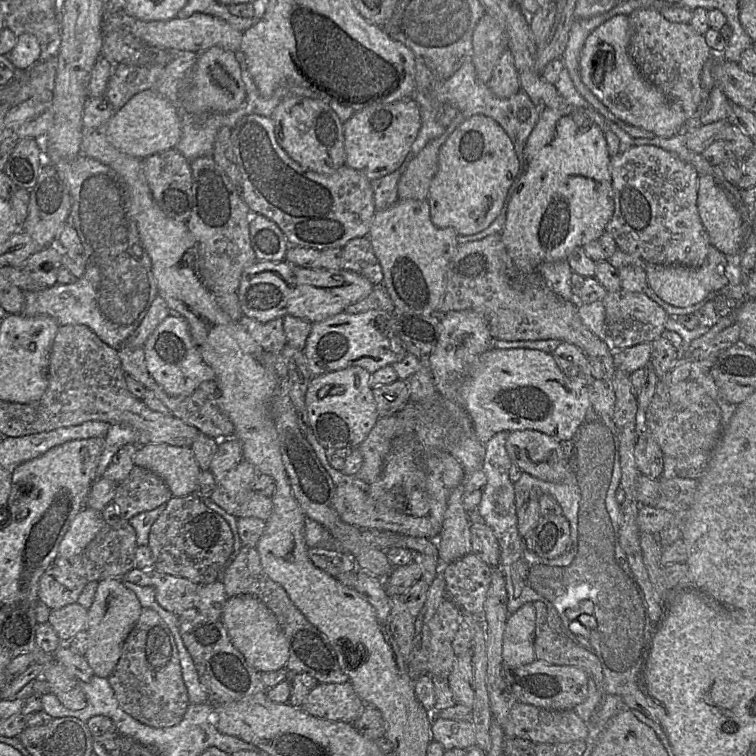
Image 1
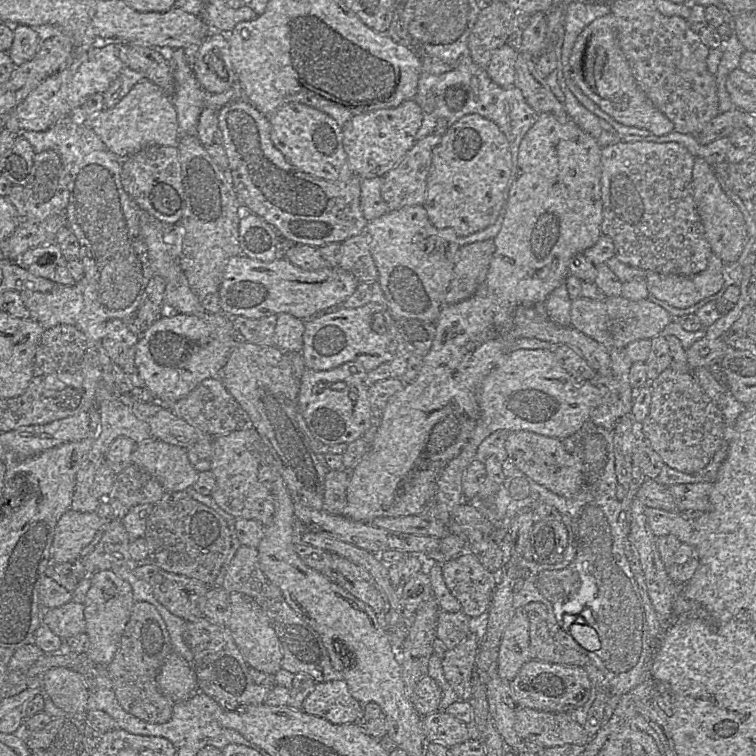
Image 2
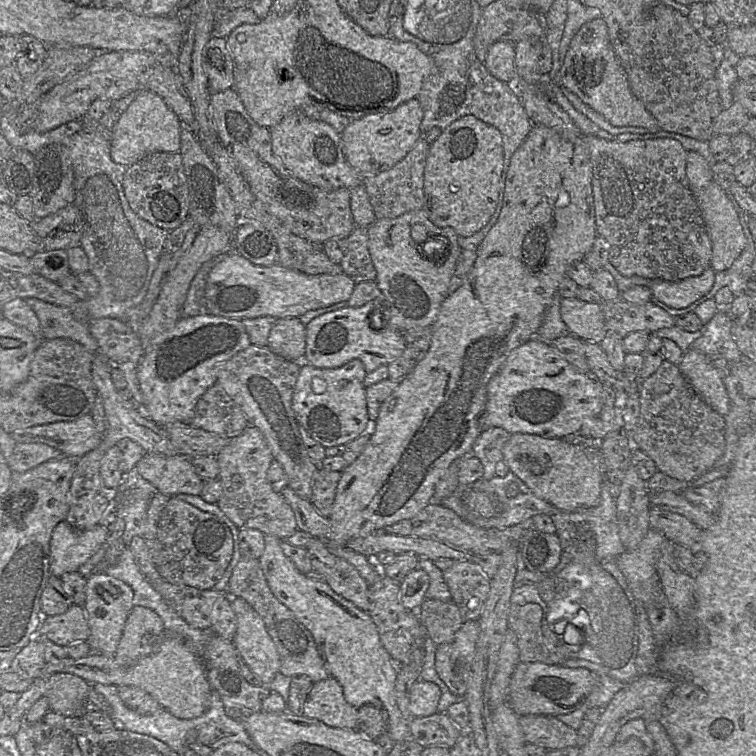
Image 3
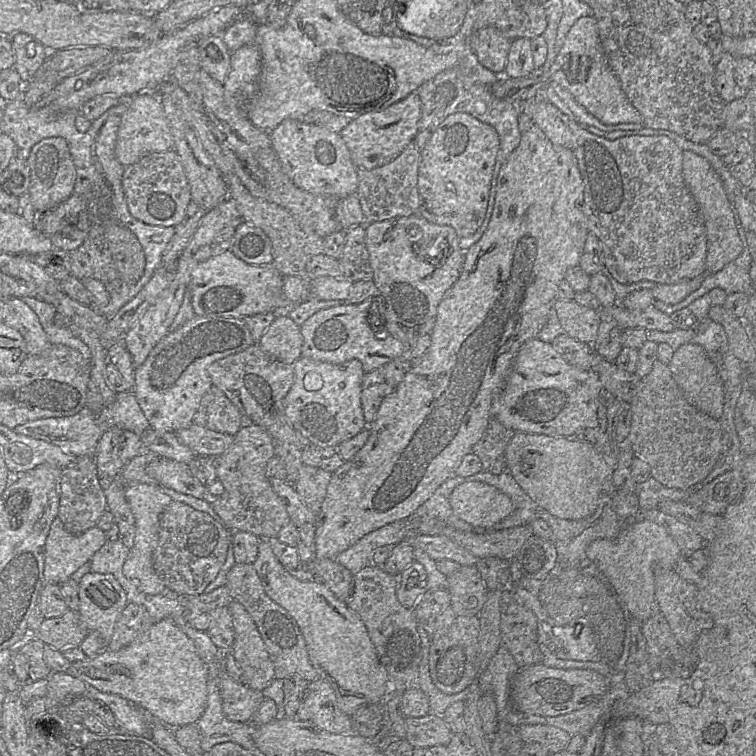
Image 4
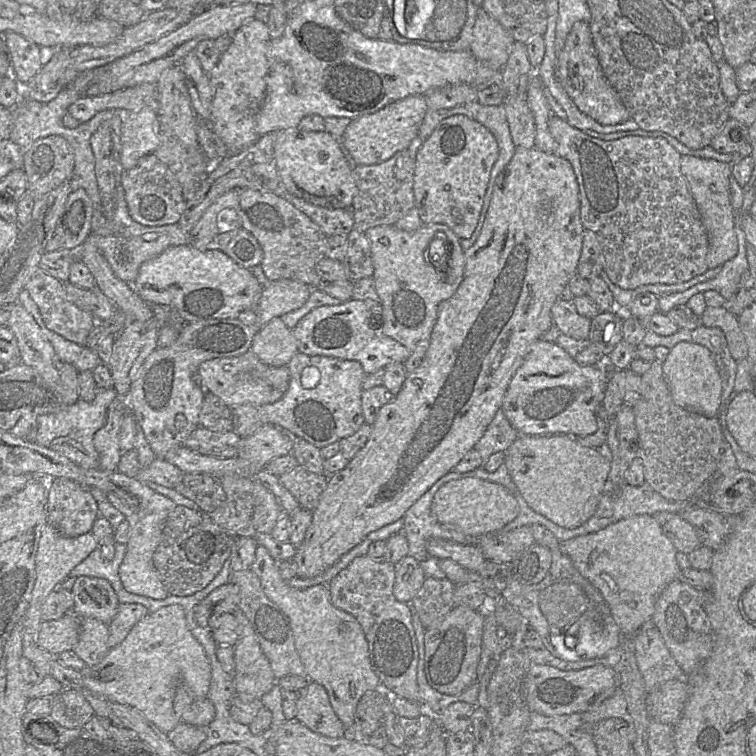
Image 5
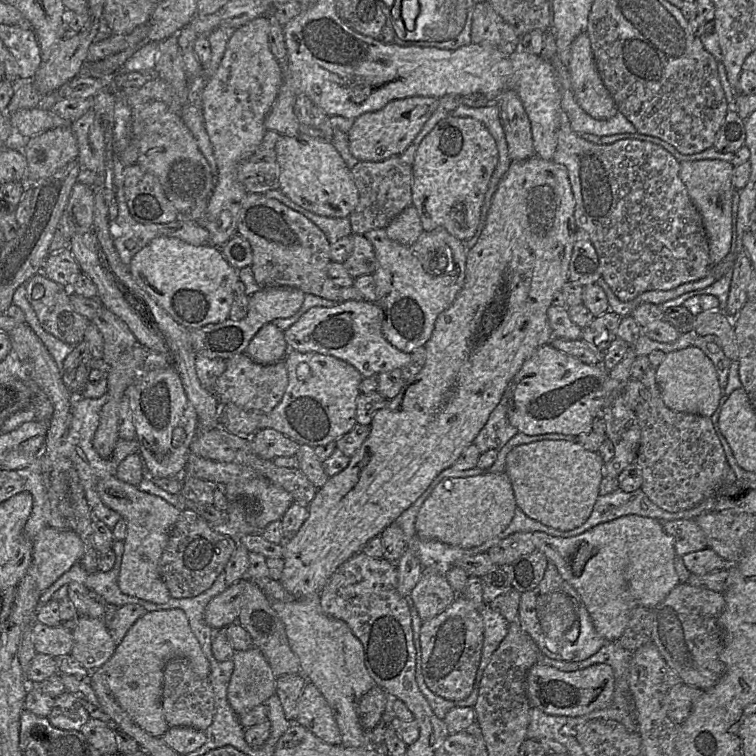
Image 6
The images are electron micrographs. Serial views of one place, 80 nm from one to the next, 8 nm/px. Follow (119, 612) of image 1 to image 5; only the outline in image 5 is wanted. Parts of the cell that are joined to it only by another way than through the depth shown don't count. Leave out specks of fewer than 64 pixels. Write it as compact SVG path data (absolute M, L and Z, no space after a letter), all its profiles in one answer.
M77 577L71 592L80 619L94 618L109 625L118 611L117 595L109 581L103 578Z

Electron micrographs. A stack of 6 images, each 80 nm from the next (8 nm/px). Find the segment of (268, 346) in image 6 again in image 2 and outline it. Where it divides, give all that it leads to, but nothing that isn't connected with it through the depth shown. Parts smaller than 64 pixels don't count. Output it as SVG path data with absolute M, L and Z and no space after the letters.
M288 313L278 314L273 344L288 355L302 353L305 321Z

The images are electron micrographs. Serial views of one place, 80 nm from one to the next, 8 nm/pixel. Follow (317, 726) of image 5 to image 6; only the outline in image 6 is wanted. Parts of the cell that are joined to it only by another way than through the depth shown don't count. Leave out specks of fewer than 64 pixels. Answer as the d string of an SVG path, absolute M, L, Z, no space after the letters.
M307 682L297 703L295 721L331 745L340 745L339 727L328 702L311 682Z

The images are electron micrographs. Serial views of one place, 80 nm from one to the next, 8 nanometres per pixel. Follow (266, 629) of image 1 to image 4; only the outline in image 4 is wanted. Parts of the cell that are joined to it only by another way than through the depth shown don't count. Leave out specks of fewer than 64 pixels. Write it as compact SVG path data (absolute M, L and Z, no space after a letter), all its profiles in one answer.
M232 600L228 608L234 627L231 652L242 671L242 684L253 690L263 691L274 679L270 655L246 609L235 600Z

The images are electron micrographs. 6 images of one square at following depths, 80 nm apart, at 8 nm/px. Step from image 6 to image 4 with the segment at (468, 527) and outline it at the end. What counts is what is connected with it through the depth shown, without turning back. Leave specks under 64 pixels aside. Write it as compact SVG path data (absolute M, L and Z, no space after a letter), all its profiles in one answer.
M467 481L457 485L449 497L455 516L476 530L494 530L490 527L508 517L514 510L511 499L495 487Z

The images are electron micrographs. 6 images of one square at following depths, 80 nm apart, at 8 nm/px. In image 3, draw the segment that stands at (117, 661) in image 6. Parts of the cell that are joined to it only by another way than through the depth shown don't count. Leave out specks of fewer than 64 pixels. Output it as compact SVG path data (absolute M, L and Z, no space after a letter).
M167 635L157 652L140 659L130 667L118 665L113 656L90 653L80 659L66 657L57 663L46 663L40 678L46 679L58 672L77 675L89 684L138 687L156 699L163 709L179 719L201 716L208 707L209 694L212 690L201 657L176 635Z

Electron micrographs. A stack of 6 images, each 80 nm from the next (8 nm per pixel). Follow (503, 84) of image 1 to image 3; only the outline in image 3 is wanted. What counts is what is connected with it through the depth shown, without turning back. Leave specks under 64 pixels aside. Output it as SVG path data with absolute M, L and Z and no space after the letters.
M509 41L493 43L483 63L486 69L498 80L512 83L515 87L515 45Z

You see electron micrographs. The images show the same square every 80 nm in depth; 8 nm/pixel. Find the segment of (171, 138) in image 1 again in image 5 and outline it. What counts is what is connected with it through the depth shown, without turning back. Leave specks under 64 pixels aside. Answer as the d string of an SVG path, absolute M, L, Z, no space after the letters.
M156 108L129 112L121 127L120 161L124 170L135 167L141 158L159 146L159 117Z

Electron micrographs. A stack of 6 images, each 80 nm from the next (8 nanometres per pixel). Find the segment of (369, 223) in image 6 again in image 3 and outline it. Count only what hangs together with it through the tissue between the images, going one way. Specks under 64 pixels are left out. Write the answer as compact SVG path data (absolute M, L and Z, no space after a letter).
M420 138L411 151L394 167L373 176L363 177L376 219L396 218L425 205L424 169L430 144Z

